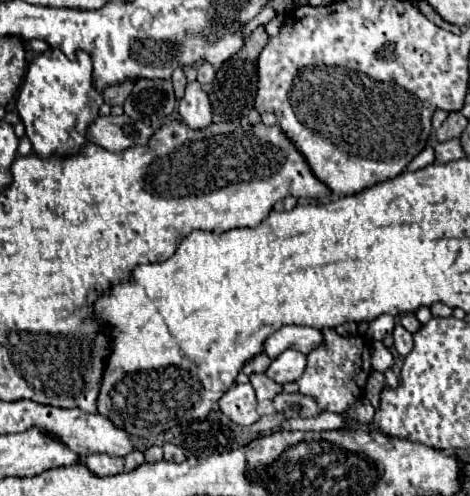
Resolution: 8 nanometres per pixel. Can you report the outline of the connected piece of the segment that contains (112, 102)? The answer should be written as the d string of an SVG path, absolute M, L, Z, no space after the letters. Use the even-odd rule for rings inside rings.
M123 82L123 84L117 84L117 86L105 88L101 92L101 96L109 106L121 106L125 102L125 98L131 94L131 88L133 88L133 82Z

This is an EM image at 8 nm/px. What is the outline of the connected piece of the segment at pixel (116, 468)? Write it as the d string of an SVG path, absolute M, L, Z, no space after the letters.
M91 454L85 458L87 468L97 476L111 476L123 472L123 458L121 456L107 456L107 454Z

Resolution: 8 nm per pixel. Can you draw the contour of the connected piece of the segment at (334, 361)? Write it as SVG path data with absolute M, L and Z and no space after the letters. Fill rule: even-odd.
M321 330L325 342L307 354L307 368L303 376L297 380L299 392L311 396L321 410L335 412L345 416L347 410L363 398L363 388L373 372L371 368L371 346L361 336L341 338L335 330Z

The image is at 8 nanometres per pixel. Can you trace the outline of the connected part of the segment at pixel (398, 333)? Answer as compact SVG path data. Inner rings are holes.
M399 322L395 324L395 332L393 332L393 340L395 340L395 350L403 356L407 356L413 348L413 334L407 332Z

